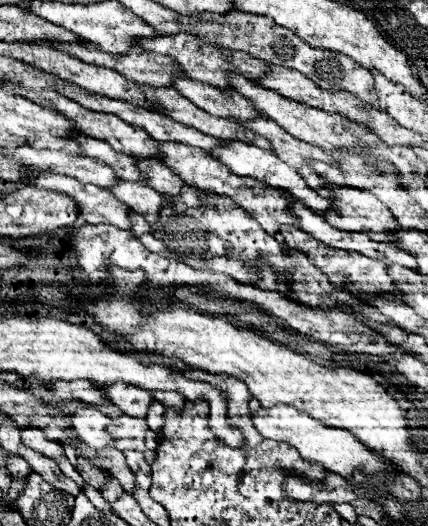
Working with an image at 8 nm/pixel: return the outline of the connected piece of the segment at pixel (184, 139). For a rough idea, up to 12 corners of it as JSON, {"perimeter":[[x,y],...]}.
{"perimeter":[[76,84],[58,90],[90,110],[116,114],[154,140],[212,152],[220,140],[154,110],[94,96]]}

